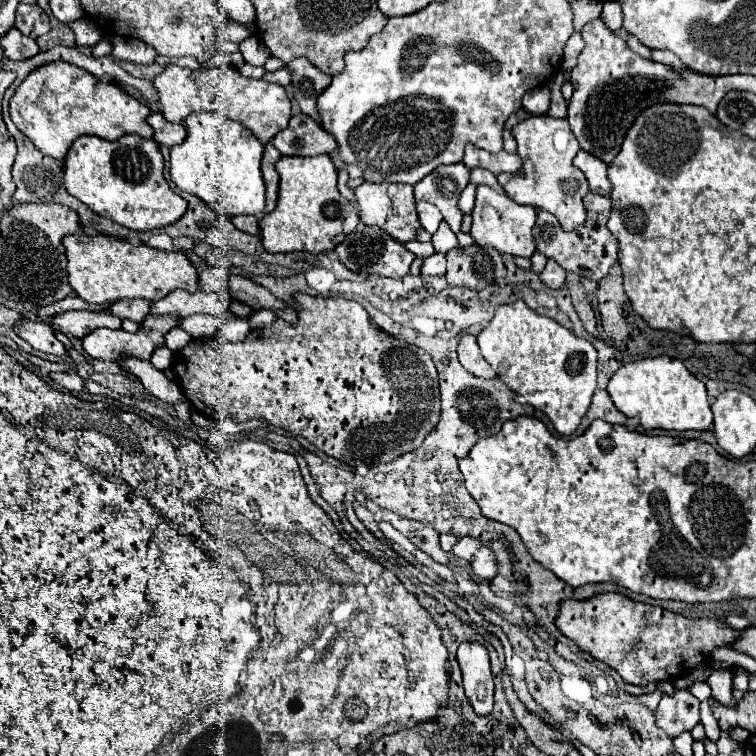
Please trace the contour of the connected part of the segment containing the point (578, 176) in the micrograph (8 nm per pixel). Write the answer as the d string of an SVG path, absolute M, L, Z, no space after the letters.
M532 116L516 124L512 128L512 134L518 142L518 156L524 160L524 166L520 172L512 174L512 178L504 186L508 198L514 198L518 204L528 204L538 210L548 210L558 218L564 232L570 232L580 224L584 224L586 208L582 204L582 196L588 192L588 180L572 164L580 146L568 122L560 118Z

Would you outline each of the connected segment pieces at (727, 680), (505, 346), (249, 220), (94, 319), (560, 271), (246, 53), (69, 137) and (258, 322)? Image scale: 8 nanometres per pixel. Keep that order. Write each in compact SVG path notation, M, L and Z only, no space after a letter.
M714 670L706 684L712 688L712 698L722 702L728 708L736 708L736 700L732 698L732 674L728 670Z
M518 300L496 308L490 324L478 334L478 346L498 378L542 410L560 434L568 436L578 428L596 390L596 348L586 338L578 338Z
M232 216L230 218L232 220L232 224L238 228L238 230L242 230L242 232L246 232L246 234L258 234L260 232L260 228L258 228L258 218L256 216Z
M64 312L52 318L58 330L70 334L74 338L84 338L86 334L94 332L96 328L110 328L118 330L122 320L110 312Z
M550 258L550 260L548 260L548 264L546 264L546 268L540 272L540 280L542 280L548 288L558 290L558 288L562 288L562 286L564 286L566 270L564 270L558 262L554 262L554 260Z
M250 36L250 38L246 38L244 42L240 42L238 50L240 50L240 54L244 56L244 62L246 62L246 64L252 64L252 66L264 64L266 58L270 56L266 44L264 44L258 36Z
M50 62L34 70L10 98L12 122L38 150L56 160L64 160L72 142L82 134L94 134L104 140L118 140L122 134L152 138L152 128L146 124L148 114L148 106L122 92L114 82L102 82L68 62Z
M254 310L254 314L250 318L246 318L246 320L248 320L248 324L252 328L262 328L262 326L270 324L272 320L276 320L276 314L270 312L270 310Z

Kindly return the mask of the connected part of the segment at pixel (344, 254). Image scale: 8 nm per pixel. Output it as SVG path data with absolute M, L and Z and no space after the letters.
M360 226L356 232L346 236L342 244L336 246L336 252L340 256L340 262L352 270L352 272L364 272L364 274L376 274L376 276L388 276L388 278L400 278L406 276L410 270L412 260L416 258L412 252L404 248L402 242L394 240L390 234L382 232L378 226Z

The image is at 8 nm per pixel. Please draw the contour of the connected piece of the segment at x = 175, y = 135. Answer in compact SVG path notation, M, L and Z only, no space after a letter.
M150 114L148 116L148 124L154 128L154 140L158 144L166 144L166 146L176 146L182 144L186 138L186 128L184 124L172 124L168 122L162 114Z

